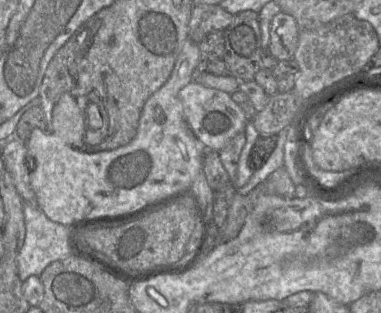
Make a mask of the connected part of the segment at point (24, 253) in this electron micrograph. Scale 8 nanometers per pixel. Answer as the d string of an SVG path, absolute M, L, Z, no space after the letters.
M24 203L25 239L17 255L18 276L25 281L30 276L40 276L52 262L71 256L67 244L67 226L51 221L36 204Z

